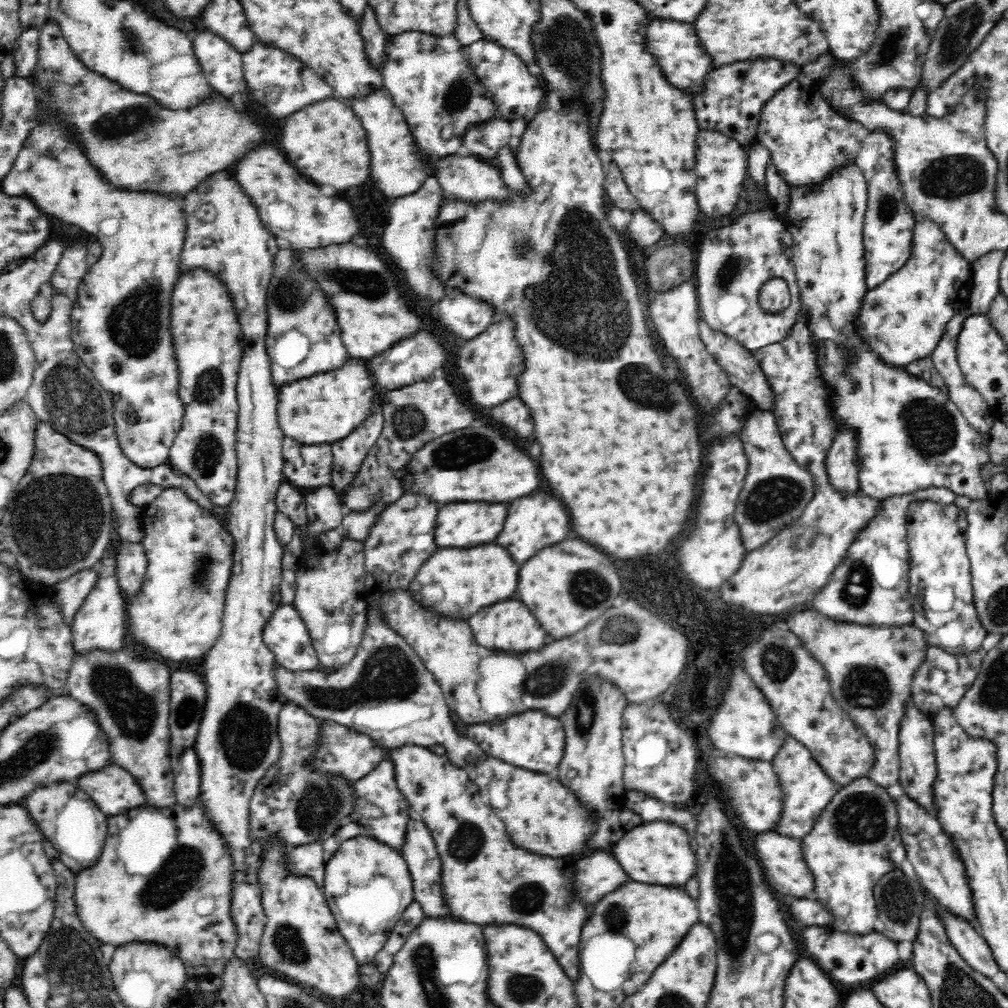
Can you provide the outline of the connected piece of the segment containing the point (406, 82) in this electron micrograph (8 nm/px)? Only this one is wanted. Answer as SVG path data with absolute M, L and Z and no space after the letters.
M402 31L387 35L379 68L385 89L395 105L404 113L410 129L416 135L418 147L421 148L421 152L425 150L432 158L455 157L462 153L462 140L470 128L481 127L488 120L502 117L501 109L490 95L489 89L478 79L477 72L470 63L469 52L454 33L438 35L433 32Z

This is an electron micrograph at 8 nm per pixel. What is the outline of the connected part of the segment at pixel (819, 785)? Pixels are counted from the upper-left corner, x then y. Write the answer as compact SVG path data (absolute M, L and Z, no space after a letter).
M788 736L778 754L773 758L774 771L778 773L782 787L785 788L786 812L782 818L782 824L778 828L783 836L804 838L812 832L812 828L818 824L822 812L829 806L834 796L842 786L837 783L818 763L813 752L805 744L798 742L794 737Z

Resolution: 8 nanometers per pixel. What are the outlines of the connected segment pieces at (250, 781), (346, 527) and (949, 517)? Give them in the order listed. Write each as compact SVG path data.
M222 170L204 177L195 184L192 190L182 196L182 207L186 213L186 238L182 248L182 264L186 269L206 267L225 281L230 289L234 305L238 311L242 331L246 339L245 356L241 361L237 385L239 414L237 425L237 481L234 500L229 504L228 532L234 537L234 566L230 578L229 590L226 592L226 604L222 619L222 628L218 641L202 658L204 660L203 678L207 684L208 702L201 720L195 740L194 749L202 767L200 802L209 809L219 832L230 846L235 861L233 875L233 920L238 927L238 944L236 957L245 961L258 956L261 936L267 916L261 902L261 890L258 882L260 861L259 855L250 838L249 802L257 790L258 784L265 778L269 768L279 762L282 756L282 741L278 734L278 716L285 701L275 690L271 665L276 653L263 640L264 629L283 604L281 599L281 580L283 556L282 545L279 544L274 530L275 514L279 512L275 504L276 492L280 483L285 482L283 475L282 441L285 435L279 428L277 420L277 390L270 376L270 358L266 355L265 338L267 318L265 302L266 287L273 269L273 256L280 243L274 233L261 219L261 213L254 204L253 197L242 187L234 170Z
M384 498L376 499L365 511L350 510L344 515L341 528L345 538L354 542L364 543L370 536L373 526L376 526L382 512L386 511L390 502Z
M914 501L911 502L908 519L907 519L907 543L909 544L909 591L910 596L913 600L914 607L914 618L912 624L917 628L920 628L923 632L926 632L926 639L930 646L937 646L944 649L949 653L967 653L977 649L982 645L982 640L987 636L987 631L980 617L978 617L978 611L976 608L976 603L974 602L972 577L971 577L971 562L966 550L966 530L967 530L967 509L960 509L955 504L948 504L948 506L943 507L940 504L934 504L928 501Z

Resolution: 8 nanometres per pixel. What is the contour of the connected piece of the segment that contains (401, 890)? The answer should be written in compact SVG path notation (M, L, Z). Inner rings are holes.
M370 836L348 838L325 864L325 900L350 945L358 965L372 964L386 944L394 922L414 902L414 888L408 866L396 849Z

